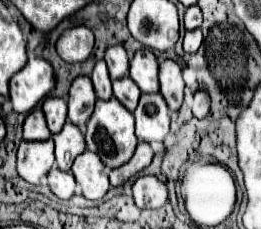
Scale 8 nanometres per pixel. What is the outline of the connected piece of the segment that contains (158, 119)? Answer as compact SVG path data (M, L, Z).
M143 93L135 109L135 135L147 143L161 143L169 133L169 107L161 93Z

